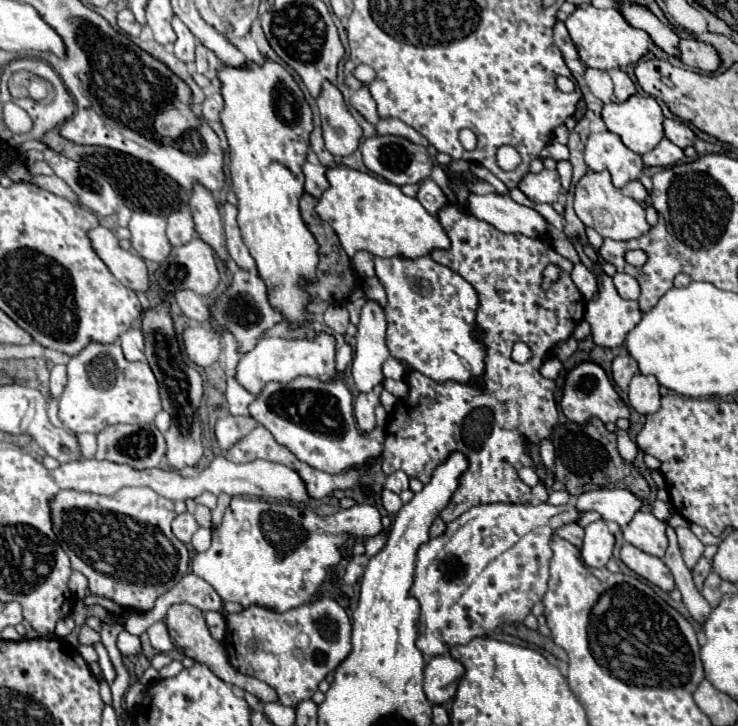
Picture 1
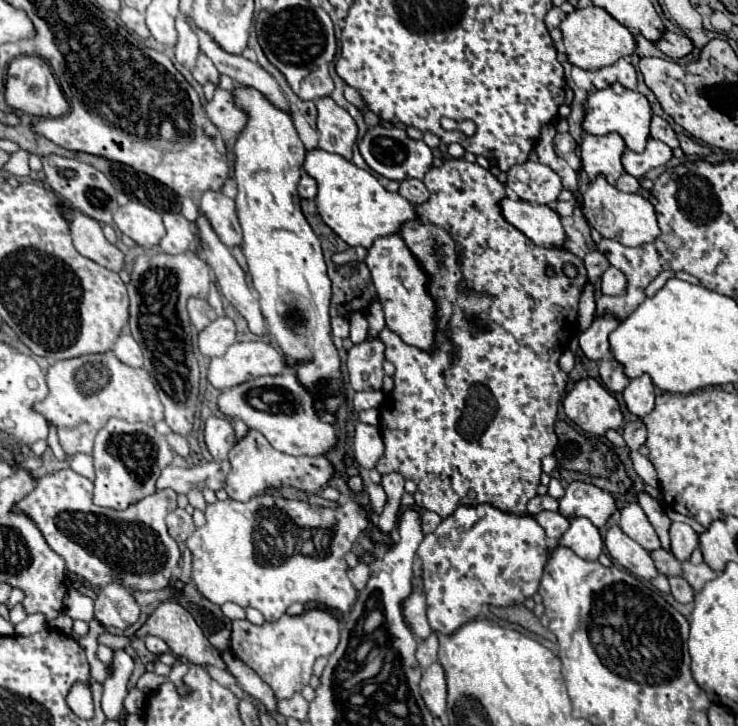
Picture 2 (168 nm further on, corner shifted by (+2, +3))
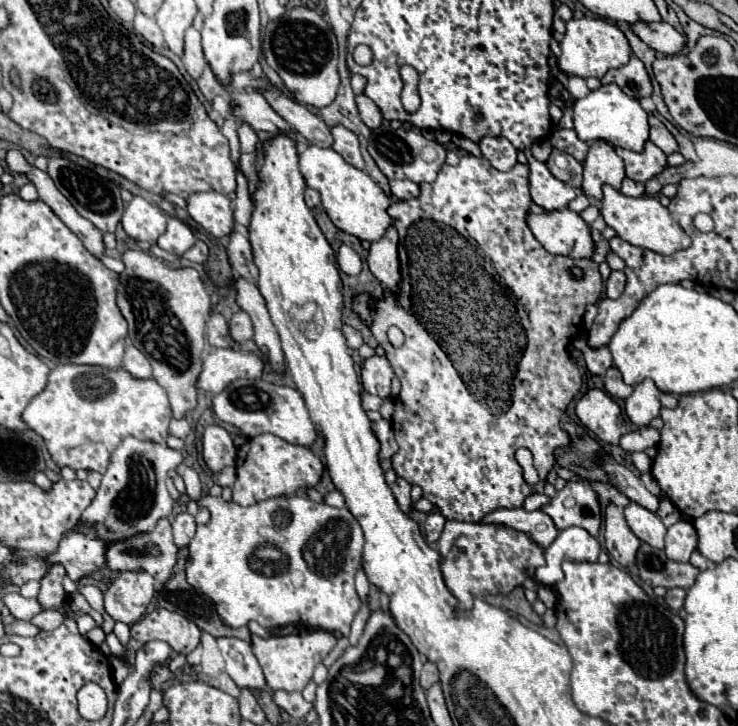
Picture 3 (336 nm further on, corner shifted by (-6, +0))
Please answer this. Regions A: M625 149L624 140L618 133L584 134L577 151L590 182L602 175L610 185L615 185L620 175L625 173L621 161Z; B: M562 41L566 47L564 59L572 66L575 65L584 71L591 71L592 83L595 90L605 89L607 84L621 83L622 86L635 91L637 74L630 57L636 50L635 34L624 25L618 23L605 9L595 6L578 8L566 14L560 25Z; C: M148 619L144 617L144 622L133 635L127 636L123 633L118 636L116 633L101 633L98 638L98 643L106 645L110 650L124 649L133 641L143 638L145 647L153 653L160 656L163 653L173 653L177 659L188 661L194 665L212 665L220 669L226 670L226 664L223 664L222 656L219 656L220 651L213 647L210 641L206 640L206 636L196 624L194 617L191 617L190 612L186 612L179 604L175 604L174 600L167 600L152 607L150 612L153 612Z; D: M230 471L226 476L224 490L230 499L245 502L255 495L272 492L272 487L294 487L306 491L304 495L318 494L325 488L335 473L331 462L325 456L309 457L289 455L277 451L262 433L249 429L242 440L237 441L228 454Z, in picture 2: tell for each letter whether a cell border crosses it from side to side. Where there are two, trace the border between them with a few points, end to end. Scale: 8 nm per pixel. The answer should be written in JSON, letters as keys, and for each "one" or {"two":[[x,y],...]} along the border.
{"A":"one","B":{"two":[[629,59],[626,57],[619,58],[593,72]]},"C":{"two":[[143,638],[147,634],[155,635],[168,647],[169,651]]},"D":"one"}

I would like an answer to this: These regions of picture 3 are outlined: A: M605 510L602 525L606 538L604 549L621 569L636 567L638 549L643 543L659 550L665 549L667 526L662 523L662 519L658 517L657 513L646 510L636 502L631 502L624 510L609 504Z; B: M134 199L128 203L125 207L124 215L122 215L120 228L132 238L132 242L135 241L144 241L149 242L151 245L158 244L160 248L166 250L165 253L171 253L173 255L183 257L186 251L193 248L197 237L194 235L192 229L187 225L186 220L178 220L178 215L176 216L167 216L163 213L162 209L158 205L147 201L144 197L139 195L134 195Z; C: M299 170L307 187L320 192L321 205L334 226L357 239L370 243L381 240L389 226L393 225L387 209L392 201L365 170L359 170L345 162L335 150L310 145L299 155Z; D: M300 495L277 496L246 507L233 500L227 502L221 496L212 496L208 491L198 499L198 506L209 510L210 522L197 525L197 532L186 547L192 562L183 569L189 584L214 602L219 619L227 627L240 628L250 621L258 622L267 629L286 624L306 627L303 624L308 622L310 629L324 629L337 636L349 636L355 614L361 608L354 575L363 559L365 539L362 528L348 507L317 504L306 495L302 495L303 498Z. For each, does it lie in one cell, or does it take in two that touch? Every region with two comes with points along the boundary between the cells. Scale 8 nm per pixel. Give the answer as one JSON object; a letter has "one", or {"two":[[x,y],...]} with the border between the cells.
{"A":{"two":[[623,510],[623,516],[627,525],[643,542]]},"B":{"two":[[168,216],[166,218],[165,230],[154,242]]},"C":"one","D":"one"}

